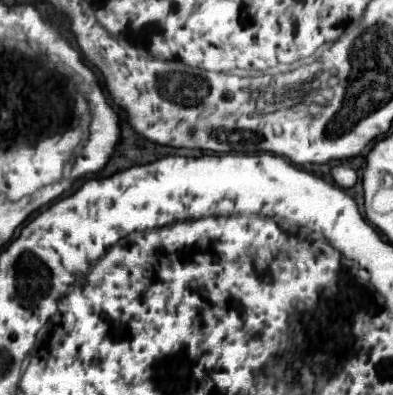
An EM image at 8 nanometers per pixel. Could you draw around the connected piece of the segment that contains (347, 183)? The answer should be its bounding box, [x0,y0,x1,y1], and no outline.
[330,166,356,188]

